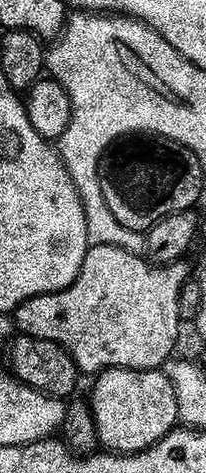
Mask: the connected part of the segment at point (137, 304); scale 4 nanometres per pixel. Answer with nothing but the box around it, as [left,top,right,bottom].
[16,246,190,376]

